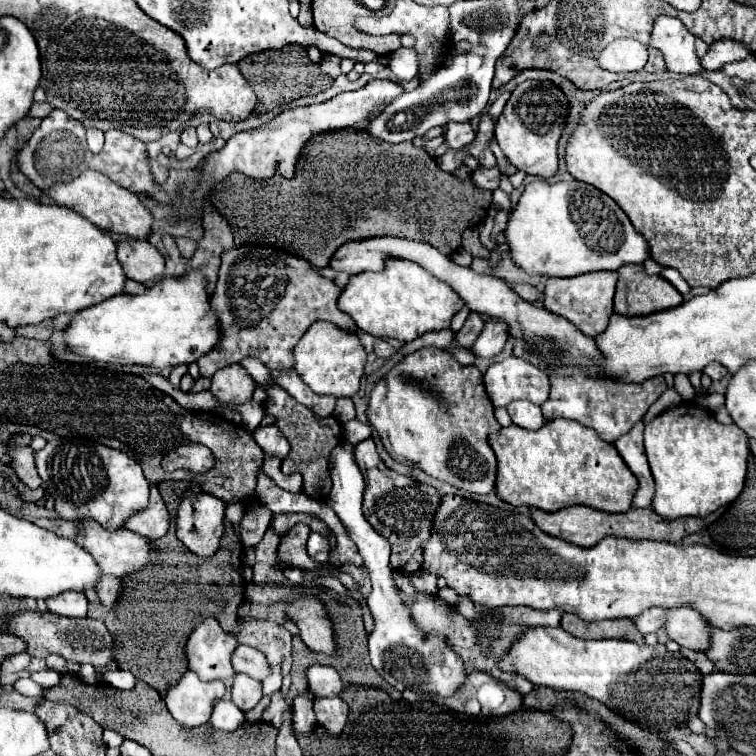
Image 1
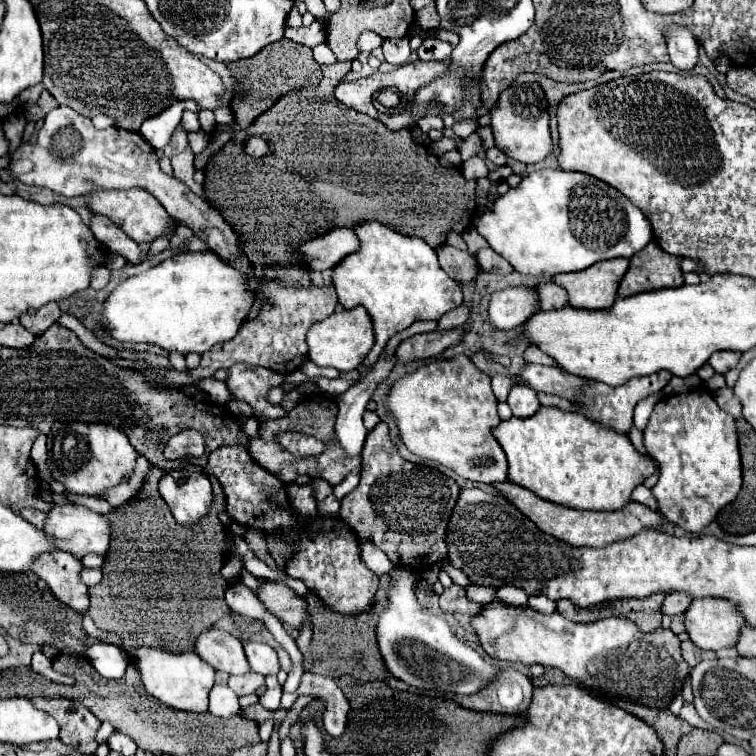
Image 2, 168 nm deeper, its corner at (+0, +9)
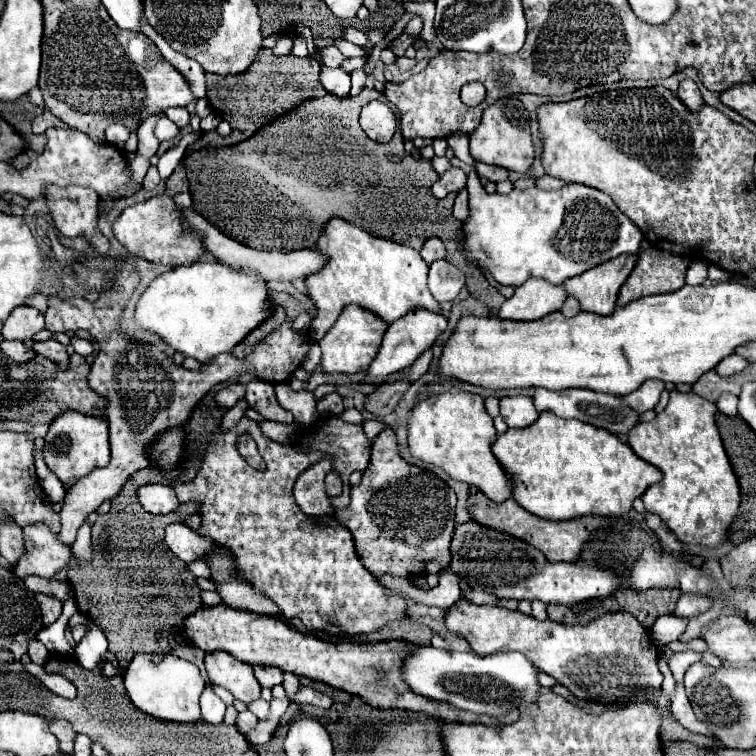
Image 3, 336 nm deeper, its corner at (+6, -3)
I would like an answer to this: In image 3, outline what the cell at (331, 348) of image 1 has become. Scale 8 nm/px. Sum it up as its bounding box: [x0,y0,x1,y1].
[319,306,387,374]

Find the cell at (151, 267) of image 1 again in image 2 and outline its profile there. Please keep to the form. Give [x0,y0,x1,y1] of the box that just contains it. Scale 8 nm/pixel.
[89,214,145,264]

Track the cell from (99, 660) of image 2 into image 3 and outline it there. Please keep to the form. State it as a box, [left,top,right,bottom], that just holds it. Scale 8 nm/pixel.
[75,618,107,670]

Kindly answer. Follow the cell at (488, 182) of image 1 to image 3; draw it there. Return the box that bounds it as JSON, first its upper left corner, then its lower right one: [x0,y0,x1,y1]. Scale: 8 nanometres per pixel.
[433,168,467,194]

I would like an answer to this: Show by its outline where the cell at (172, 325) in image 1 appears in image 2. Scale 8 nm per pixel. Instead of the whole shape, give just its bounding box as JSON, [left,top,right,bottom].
[103,252,255,354]

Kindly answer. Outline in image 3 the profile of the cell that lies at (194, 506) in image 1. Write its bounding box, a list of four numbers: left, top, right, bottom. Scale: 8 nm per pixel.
[139,484,181,514]

